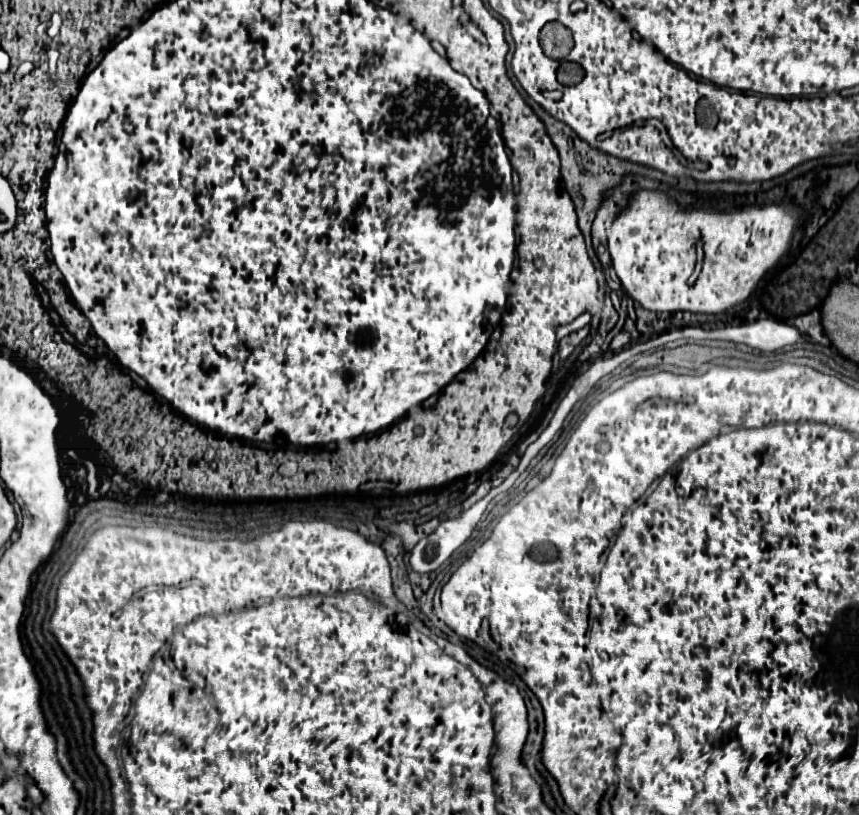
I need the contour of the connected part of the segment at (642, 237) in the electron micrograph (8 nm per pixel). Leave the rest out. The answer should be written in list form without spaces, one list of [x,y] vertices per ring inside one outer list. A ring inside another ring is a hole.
[[[643,190],[635,194],[629,206],[609,226],[609,254],[621,286],[643,308],[651,312],[717,314],[733,308],[739,302],[745,302],[755,292],[759,280],[767,276],[767,270],[776,268],[779,258],[791,248],[791,238],[801,214],[801,208],[791,204],[735,208],[729,212],[721,212],[705,202],[705,206],[701,208],[681,210],[675,202],[669,200],[667,194]],[[699,242],[703,242],[703,272],[701,278],[697,278],[695,286],[689,286],[687,278],[695,270]]]

